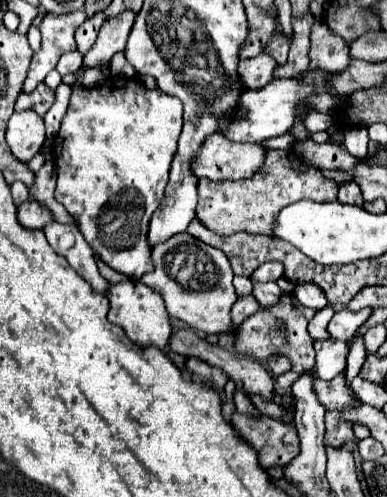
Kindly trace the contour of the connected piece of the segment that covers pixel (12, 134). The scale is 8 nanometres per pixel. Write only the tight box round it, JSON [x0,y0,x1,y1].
[5,111,45,163]

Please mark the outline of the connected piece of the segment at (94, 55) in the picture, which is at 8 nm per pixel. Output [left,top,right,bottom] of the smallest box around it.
[83,11,135,67]

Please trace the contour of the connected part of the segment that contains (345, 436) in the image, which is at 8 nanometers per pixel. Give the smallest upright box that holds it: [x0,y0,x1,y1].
[325,413,355,447]

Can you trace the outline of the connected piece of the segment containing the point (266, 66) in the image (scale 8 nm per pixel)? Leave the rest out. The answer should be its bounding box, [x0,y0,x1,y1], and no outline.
[237,55,277,89]

